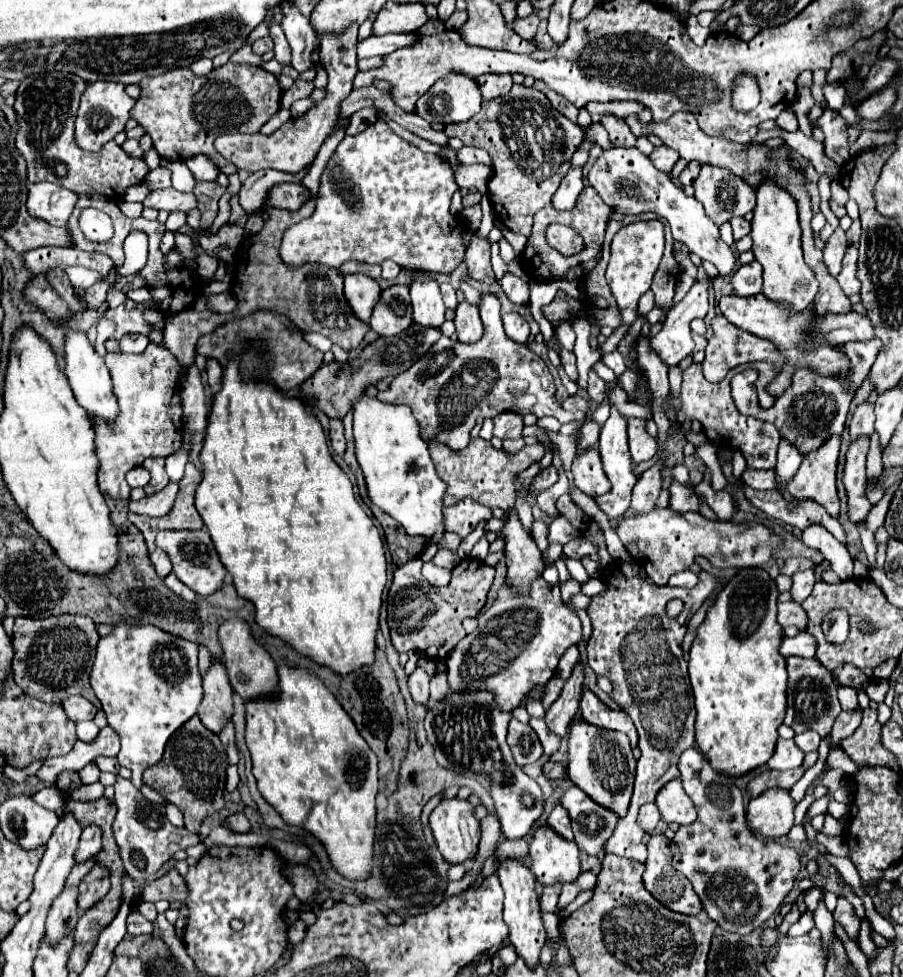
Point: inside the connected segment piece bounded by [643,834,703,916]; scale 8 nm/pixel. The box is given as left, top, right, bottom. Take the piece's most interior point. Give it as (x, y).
(673, 890)

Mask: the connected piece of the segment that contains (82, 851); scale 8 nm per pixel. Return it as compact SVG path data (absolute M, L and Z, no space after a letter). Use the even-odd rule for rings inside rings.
M85 826L83 834L81 834L81 842L79 848L75 852L75 860L77 862L85 862L91 856L95 856L101 850L101 828L99 826Z

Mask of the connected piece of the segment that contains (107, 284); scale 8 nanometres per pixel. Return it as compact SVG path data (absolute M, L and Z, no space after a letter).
M113 266L111 272L109 272L103 280L99 280L97 284L93 284L93 286L85 292L85 298L87 298L87 302L89 302L89 308L99 308L99 306L105 302L107 290L109 290L109 288L115 284L115 280L117 280L117 268L119 268L119 266Z

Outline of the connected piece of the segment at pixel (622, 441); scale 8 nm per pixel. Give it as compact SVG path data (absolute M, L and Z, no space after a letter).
M611 408L611 416L609 420L603 424L601 428L601 438L599 438L599 454L603 460L603 470L611 482L611 490L603 496L599 496L595 502L597 506L607 514L609 522L617 524L621 520L621 516L627 514L629 510L629 502L631 502L631 490L637 482L637 478L633 476L631 468L633 468L633 460L629 456L629 448L627 448L627 418L623 418L615 408Z

